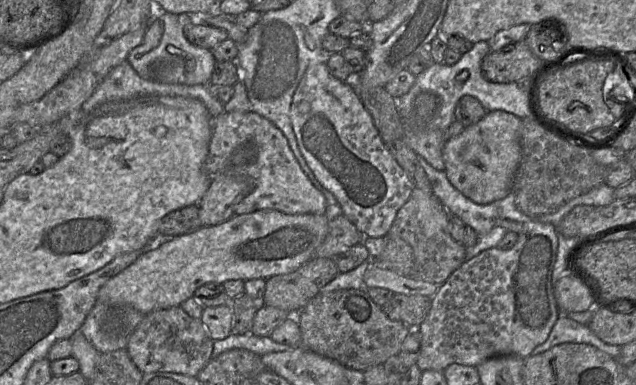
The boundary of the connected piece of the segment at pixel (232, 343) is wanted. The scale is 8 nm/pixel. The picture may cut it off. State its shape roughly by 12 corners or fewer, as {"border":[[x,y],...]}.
{"border":[[231,332],[213,341],[212,358],[231,349],[259,356],[291,350],[269,336]]}

